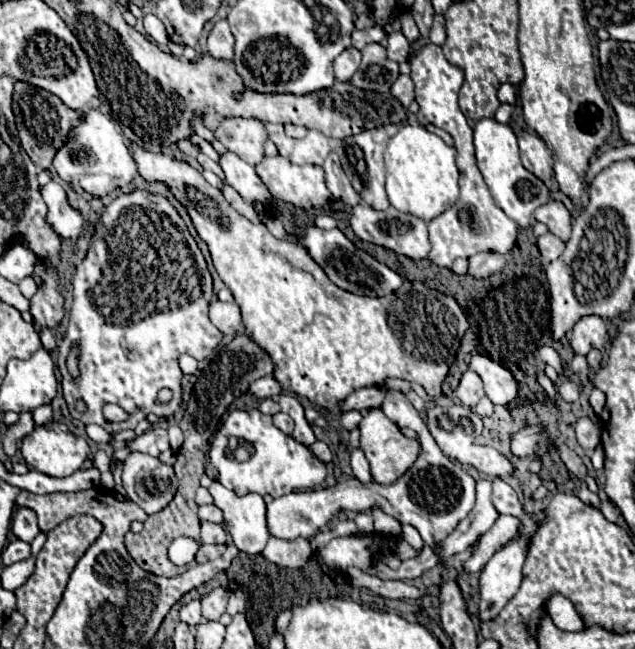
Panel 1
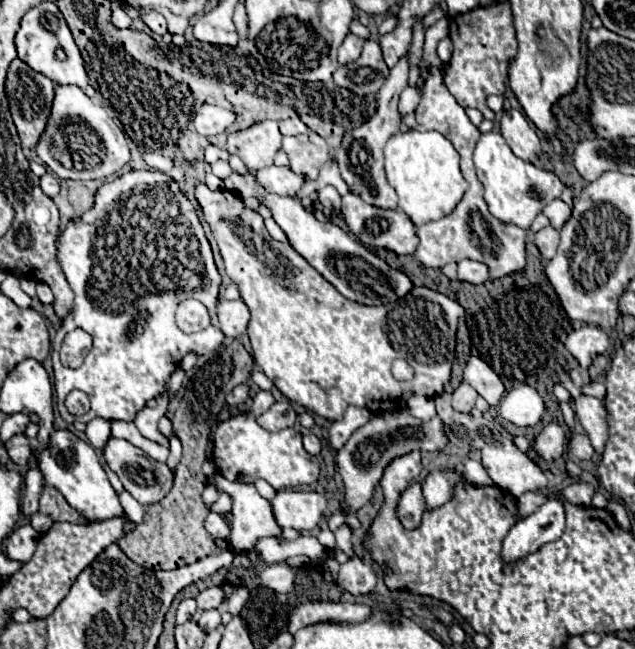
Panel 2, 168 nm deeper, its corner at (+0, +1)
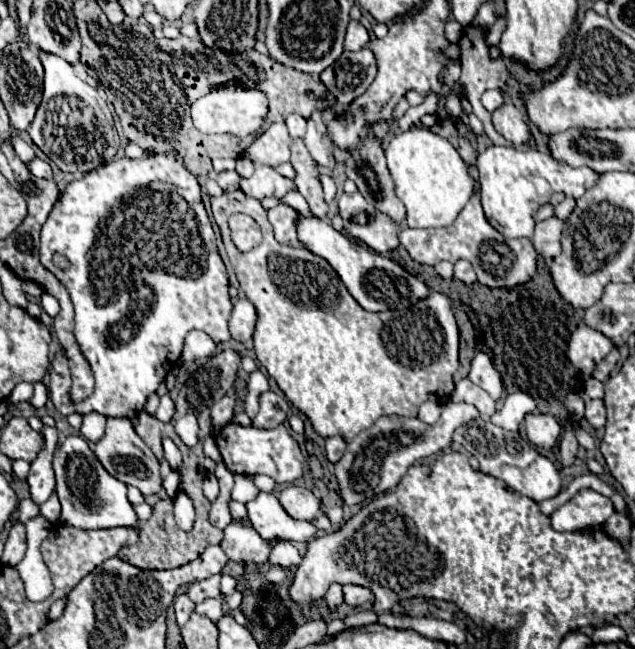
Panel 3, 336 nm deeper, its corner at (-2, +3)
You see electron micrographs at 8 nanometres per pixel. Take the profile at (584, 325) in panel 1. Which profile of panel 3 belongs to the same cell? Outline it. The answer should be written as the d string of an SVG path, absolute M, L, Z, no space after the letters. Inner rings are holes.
M581 324L571 334L567 356L575 368L579 368L583 374L591 374L593 368L611 350L613 350L613 342L605 334L597 332L595 328L589 328L587 324Z

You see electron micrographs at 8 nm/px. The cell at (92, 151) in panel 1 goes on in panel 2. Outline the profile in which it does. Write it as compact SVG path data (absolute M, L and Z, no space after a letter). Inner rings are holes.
M55 84L51 116L35 146L35 152L59 178L71 180L101 180L115 174L129 162L129 148L123 130L115 122L111 124L105 108L97 106L79 86Z

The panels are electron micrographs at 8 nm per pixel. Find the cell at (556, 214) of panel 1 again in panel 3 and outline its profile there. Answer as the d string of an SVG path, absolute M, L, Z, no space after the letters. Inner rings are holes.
M567 196L563 202L559 202L559 204L555 206L555 216L561 218L561 220L567 220L569 214L573 212L573 208L575 208L575 198Z

